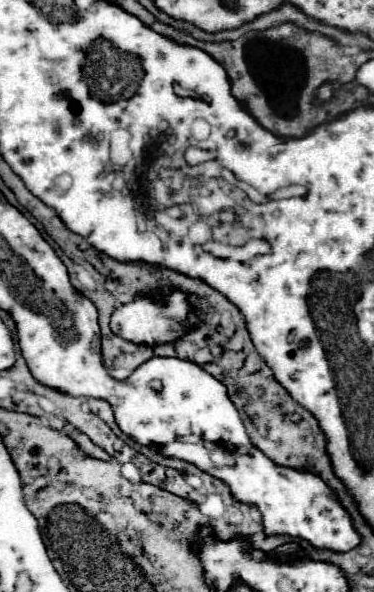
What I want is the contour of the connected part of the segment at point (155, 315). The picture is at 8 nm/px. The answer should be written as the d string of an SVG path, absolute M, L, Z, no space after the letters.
M138 295L132 303L114 309L110 317L110 329L126 341L154 345L170 339L172 321L164 307L156 305L144 295Z

